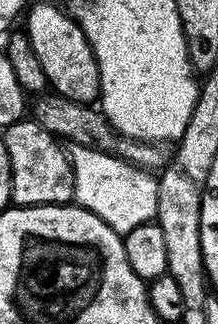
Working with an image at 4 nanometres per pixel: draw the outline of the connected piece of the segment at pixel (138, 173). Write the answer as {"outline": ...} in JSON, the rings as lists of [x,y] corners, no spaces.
{"outline":[[[71,145],[69,156],[75,180],[79,182],[75,186],[74,204],[97,215],[97,219],[120,235],[133,231],[133,227],[141,227],[147,221],[155,221],[159,182],[154,172],[139,169],[114,153],[102,153],[88,145]]]}

